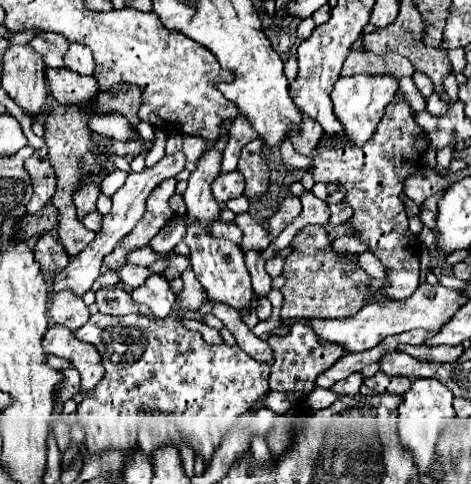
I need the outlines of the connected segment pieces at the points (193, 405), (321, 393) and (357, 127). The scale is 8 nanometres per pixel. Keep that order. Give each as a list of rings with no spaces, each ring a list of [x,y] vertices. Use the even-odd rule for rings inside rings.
[[[192,267],[182,273],[182,281],[184,287],[176,295],[176,303],[164,319],[148,319],[138,313],[124,317],[96,313],[74,333],[78,339],[92,343],[100,351],[106,367],[100,389],[94,389],[76,409],[90,453],[134,449],[136,431],[132,423],[134,415],[144,405],[164,413],[188,415],[192,425],[188,437],[190,447],[204,457],[204,463],[208,463],[234,417],[246,413],[270,391],[268,363],[254,361],[238,345],[208,345],[198,331],[190,331],[182,325],[184,317],[180,311],[198,311],[208,301],[208,295],[198,283]],[[100,431],[106,435],[110,433],[110,437],[98,437]]]
[[[316,387],[310,397],[308,397],[308,405],[310,409],[318,411],[318,409],[324,409],[324,407],[330,407],[334,403],[334,393],[330,389],[320,389]]]
[[[352,75],[352,77],[340,77],[332,89],[332,103],[334,103],[334,113],[342,121],[346,135],[344,141],[352,145],[362,145],[366,143],[376,125],[382,119],[386,103],[392,101],[394,93],[398,91],[398,79],[392,75]]]

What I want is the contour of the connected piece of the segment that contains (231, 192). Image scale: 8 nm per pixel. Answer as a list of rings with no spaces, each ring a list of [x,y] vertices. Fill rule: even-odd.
[[[240,171],[220,173],[218,179],[212,183],[212,193],[218,203],[224,203],[232,197],[240,197],[244,193],[244,177]]]

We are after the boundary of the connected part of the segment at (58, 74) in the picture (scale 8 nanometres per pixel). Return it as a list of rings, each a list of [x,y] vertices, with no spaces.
[[[46,69],[46,79],[52,97],[64,107],[90,107],[96,99],[98,81],[92,75],[80,75],[70,69]]]

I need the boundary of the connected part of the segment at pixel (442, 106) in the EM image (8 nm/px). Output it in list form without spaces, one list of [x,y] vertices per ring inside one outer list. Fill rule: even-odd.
[[[434,93],[432,97],[428,97],[426,105],[428,105],[428,111],[430,111],[432,115],[442,115],[442,113],[446,111],[446,107],[448,107],[448,103],[444,103],[436,93]]]

